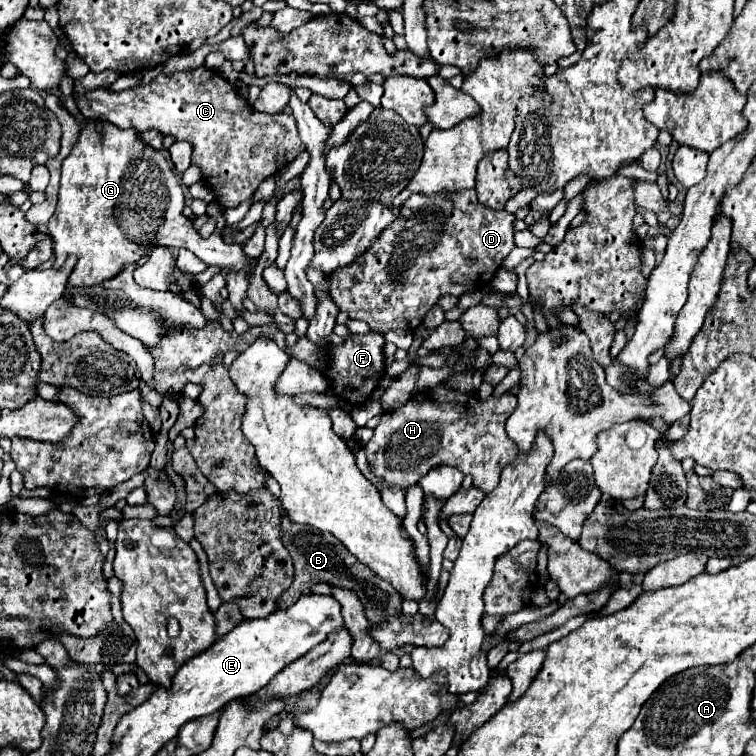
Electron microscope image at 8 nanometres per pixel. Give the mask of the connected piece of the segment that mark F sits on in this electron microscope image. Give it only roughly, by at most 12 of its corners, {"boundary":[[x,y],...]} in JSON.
{"boundary":[[348,335],[324,351],[300,337],[286,353],[328,377],[356,407],[384,375],[384,337]]}

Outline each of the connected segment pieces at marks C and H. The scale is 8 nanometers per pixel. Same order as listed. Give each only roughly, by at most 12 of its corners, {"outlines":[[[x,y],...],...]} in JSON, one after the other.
{"outlines":[[[218,71],[160,73],[74,99],[86,119],[194,147],[234,209],[306,149]],[[444,385],[386,411],[364,445],[388,485],[436,465],[490,493],[518,455],[512,393]]]}

